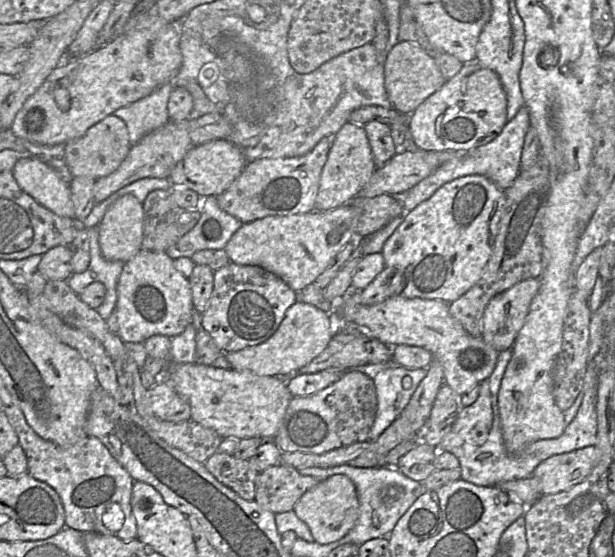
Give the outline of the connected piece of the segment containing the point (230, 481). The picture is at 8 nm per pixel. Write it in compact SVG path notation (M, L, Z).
M217 451L204 465L222 484L247 501L255 500L257 472L248 460Z

